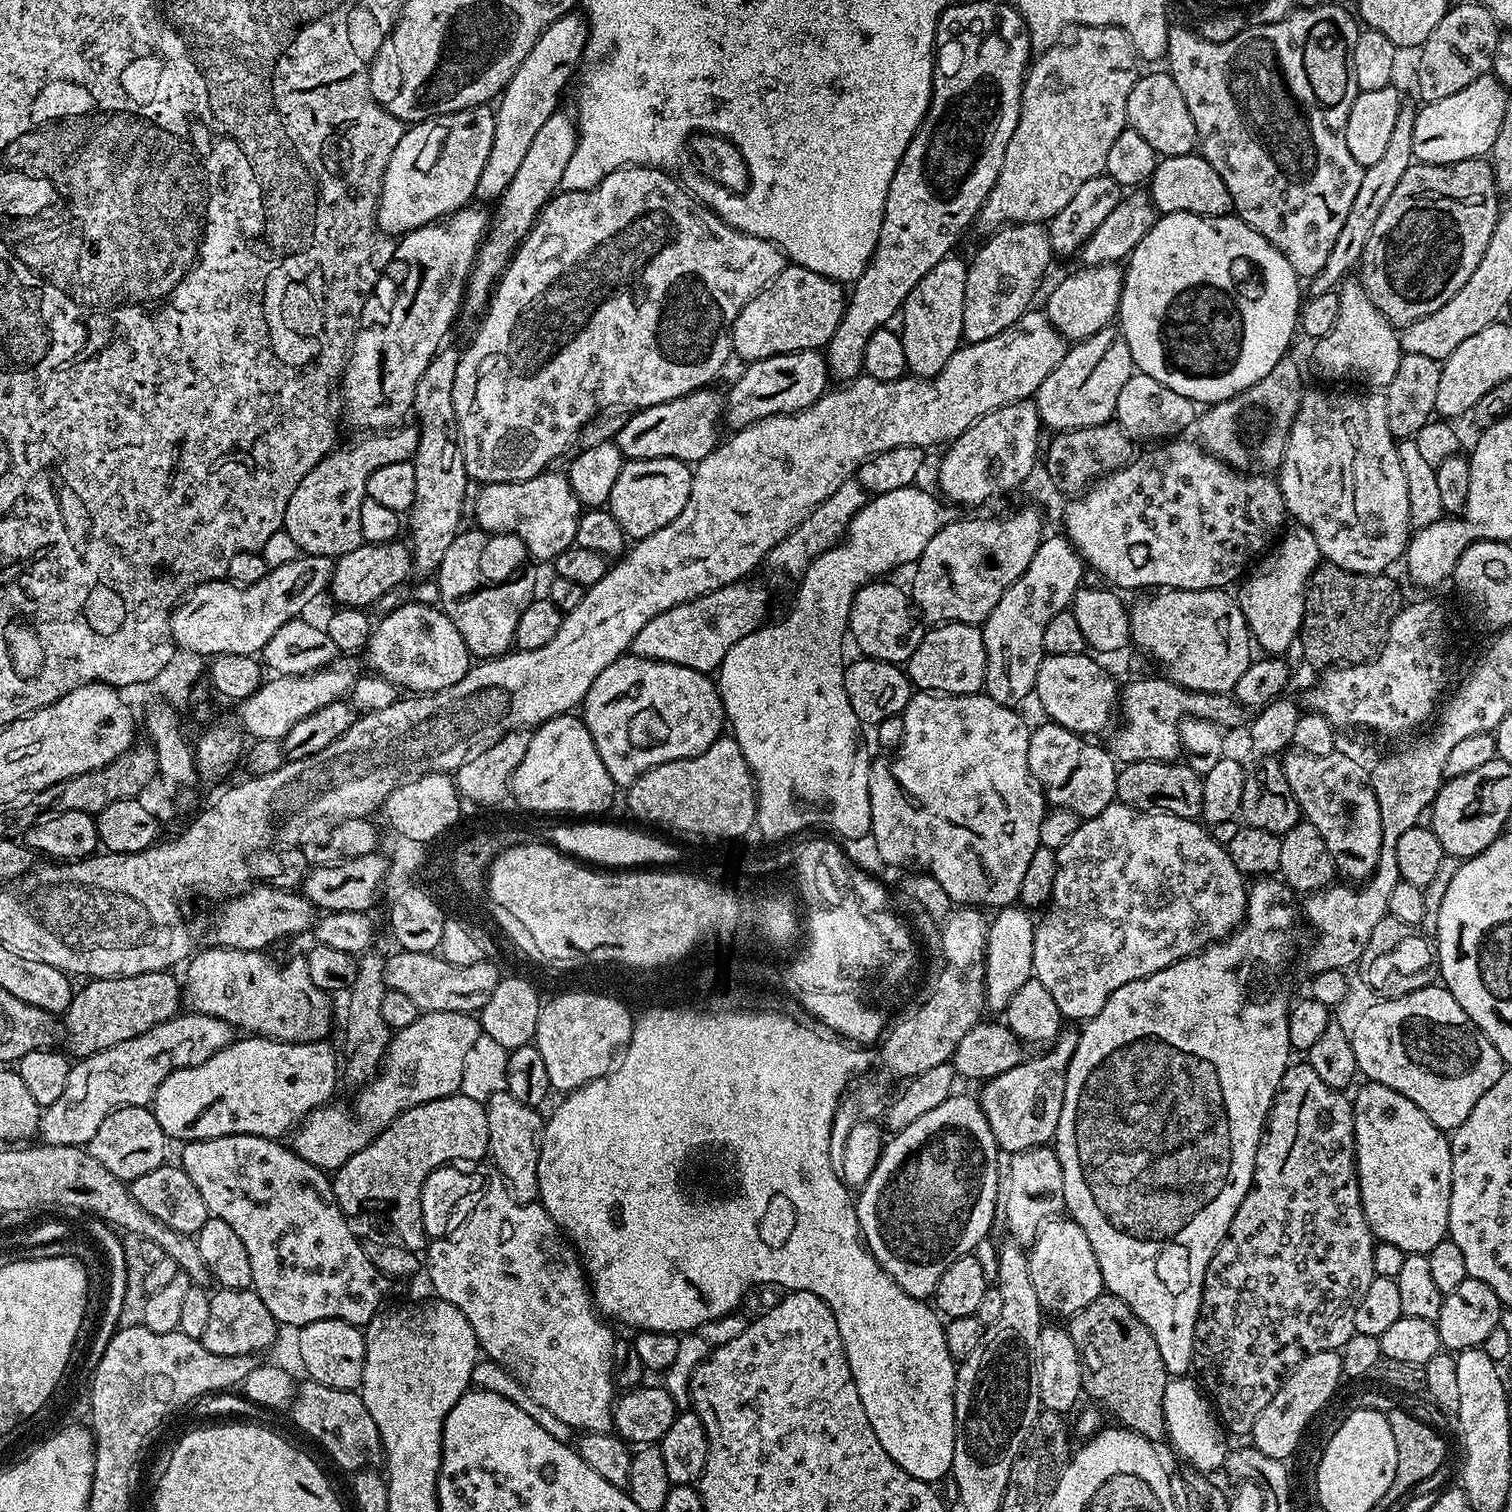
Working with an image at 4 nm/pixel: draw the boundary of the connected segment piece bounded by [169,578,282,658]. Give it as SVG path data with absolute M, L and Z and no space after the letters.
M218 578L216 586L210 583L197 585L189 596L187 604L173 611L169 633L179 649L194 651L205 658L226 654L257 655L282 626L278 618L240 618L238 596L234 592L230 596L230 590L224 594L224 588L218 588Z

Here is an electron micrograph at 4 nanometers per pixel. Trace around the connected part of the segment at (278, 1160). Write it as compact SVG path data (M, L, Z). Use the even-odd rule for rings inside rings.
M219 1136L209 1140L189 1140L181 1147L184 1149L180 1152L178 1164L179 1167L186 1170L186 1174L190 1174L190 1182L194 1182L194 1186L198 1186L198 1191L201 1192L209 1213L222 1218L222 1222L226 1222L234 1229L234 1234L238 1234L238 1238L242 1238L242 1243L246 1245L246 1254L250 1257L252 1288L258 1294L258 1298L262 1298L262 1302L266 1302L266 1310L270 1310L277 1325L293 1324L293 1329L299 1330L305 1324L313 1324L319 1320L345 1320L348 1324L367 1326L376 1317L377 1312L381 1311L383 1304L380 1303L383 1302L384 1295L388 1292L389 1277L381 1273L378 1266L374 1266L374 1263L370 1262L362 1240L352 1233L352 1228L348 1225L351 1224L349 1217L344 1215L336 1201L331 1179L321 1169L306 1162L291 1147L283 1148L280 1144L283 1143L279 1139L267 1136Z

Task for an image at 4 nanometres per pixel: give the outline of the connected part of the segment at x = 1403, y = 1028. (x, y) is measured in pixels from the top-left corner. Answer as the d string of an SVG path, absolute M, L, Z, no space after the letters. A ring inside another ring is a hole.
M1433 982L1405 996L1377 999L1352 1034L1356 1067L1374 1084L1398 1090L1441 1130L1455 1130L1506 1070L1498 1050L1458 1006L1450 990Z

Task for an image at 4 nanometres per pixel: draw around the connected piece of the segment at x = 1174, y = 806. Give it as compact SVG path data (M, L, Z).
M1143 760L1123 765L1116 774L1116 800L1139 812L1165 812L1196 820L1202 810L1202 776L1184 762Z

